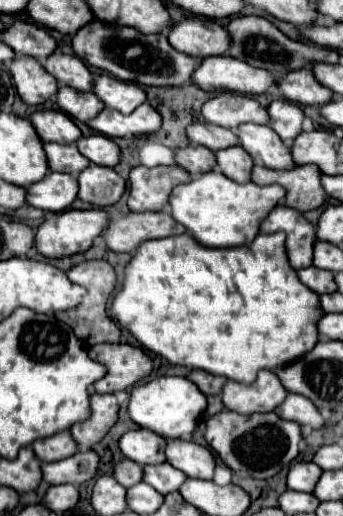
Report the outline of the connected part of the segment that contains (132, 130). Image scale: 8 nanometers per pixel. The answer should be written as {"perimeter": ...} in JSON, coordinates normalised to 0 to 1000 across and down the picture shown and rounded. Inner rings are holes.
{"perimeter":[[[434,202],[394,209],[376,225],[347,221],[341,213],[306,209],[283,229],[259,236],[259,244],[277,256],[294,256],[318,267],[417,264],[417,260],[446,260],[469,248],[469,221]]]}

